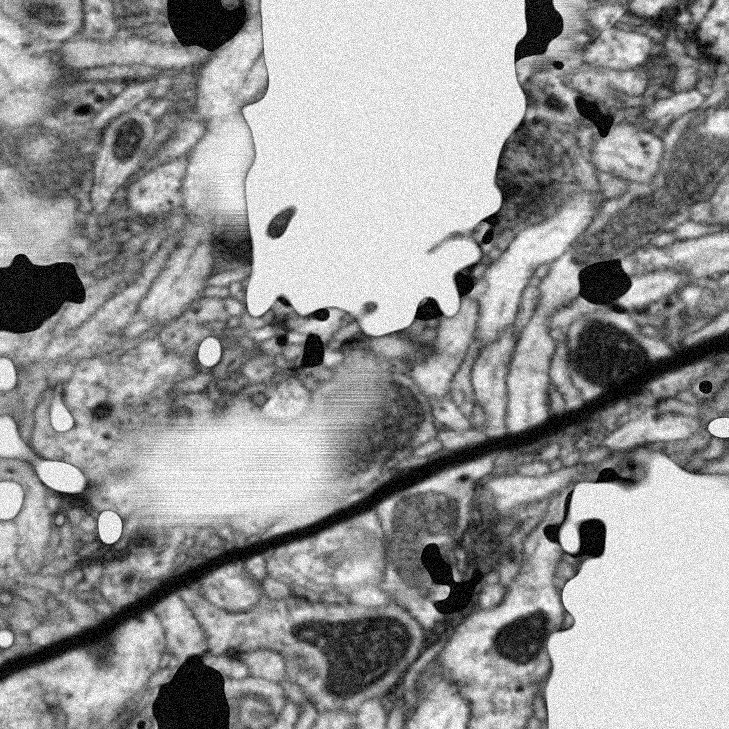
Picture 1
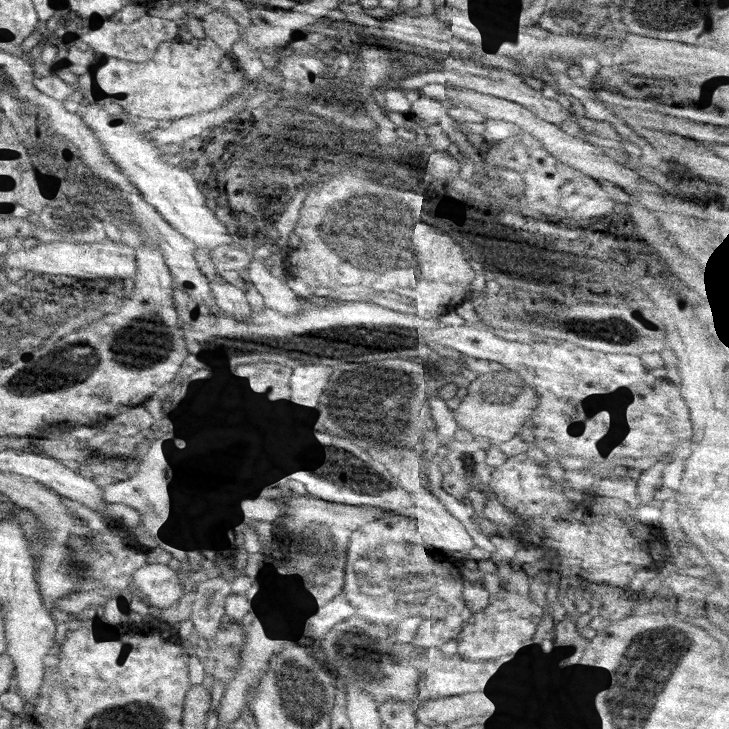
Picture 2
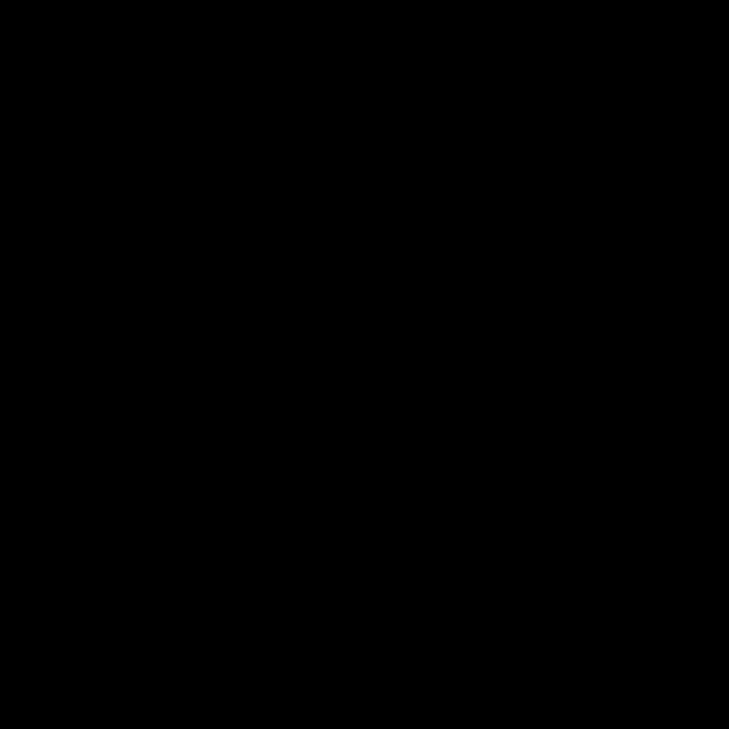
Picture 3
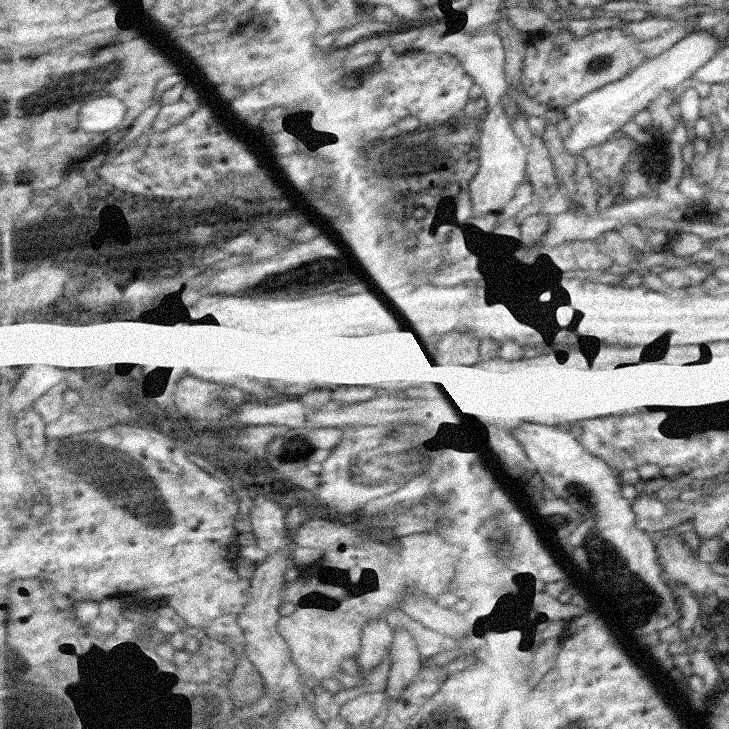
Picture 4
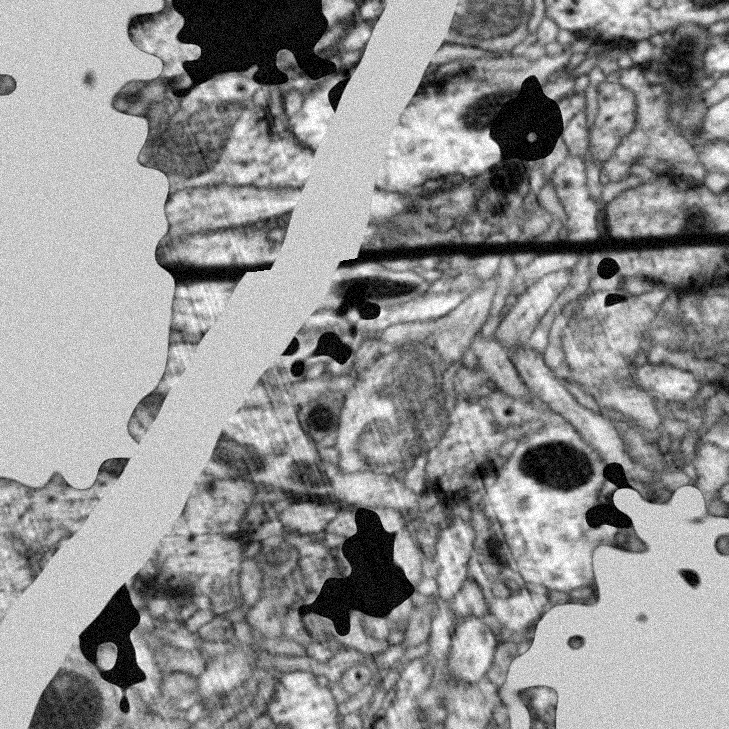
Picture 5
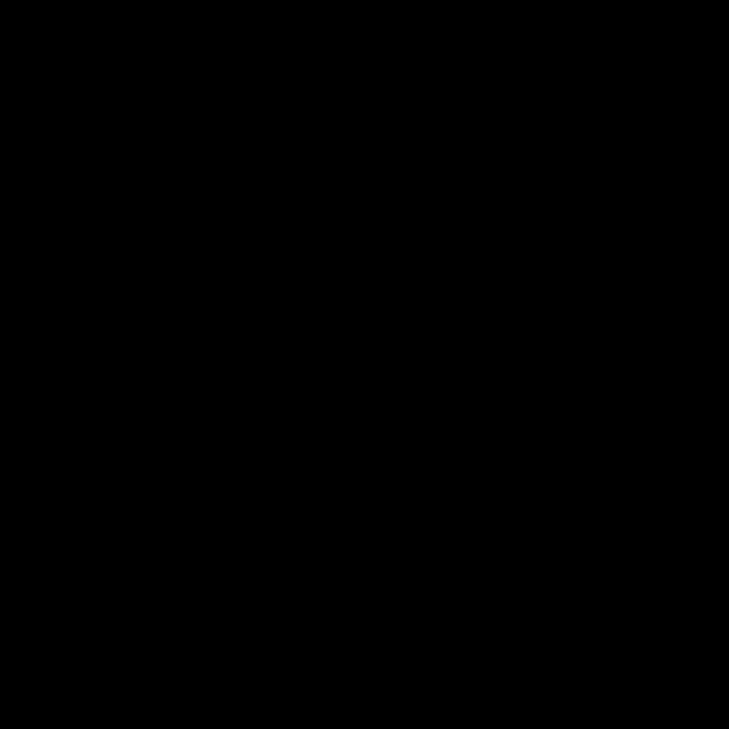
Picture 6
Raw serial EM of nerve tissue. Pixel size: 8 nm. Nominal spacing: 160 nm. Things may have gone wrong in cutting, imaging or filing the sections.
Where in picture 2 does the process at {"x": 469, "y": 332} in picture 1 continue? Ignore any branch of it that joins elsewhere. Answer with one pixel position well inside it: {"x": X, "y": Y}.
{"x": 276, "y": 295}

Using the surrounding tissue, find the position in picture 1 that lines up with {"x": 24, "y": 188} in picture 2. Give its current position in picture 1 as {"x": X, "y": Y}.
{"x": 725, "y": 203}

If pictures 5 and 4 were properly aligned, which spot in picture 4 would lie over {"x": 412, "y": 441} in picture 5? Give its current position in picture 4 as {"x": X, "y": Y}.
{"x": 413, "y": 466}

